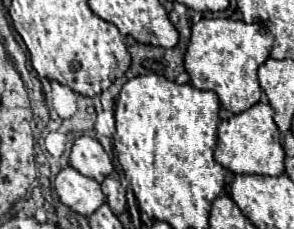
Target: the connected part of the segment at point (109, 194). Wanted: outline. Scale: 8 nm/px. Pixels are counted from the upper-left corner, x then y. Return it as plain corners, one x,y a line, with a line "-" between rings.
105,177
105,181
101,183
103,187
103,193
107,197
107,203
111,205
113,213
121,213
125,209
125,189
121,187
121,183
113,177

